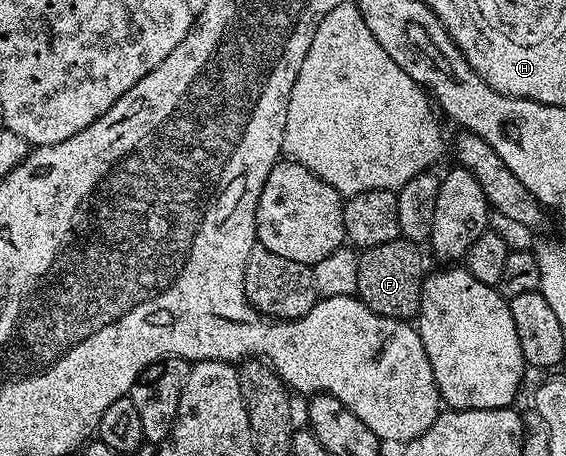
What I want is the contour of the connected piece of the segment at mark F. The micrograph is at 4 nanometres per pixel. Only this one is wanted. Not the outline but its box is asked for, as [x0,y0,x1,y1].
[356,237,424,320]

